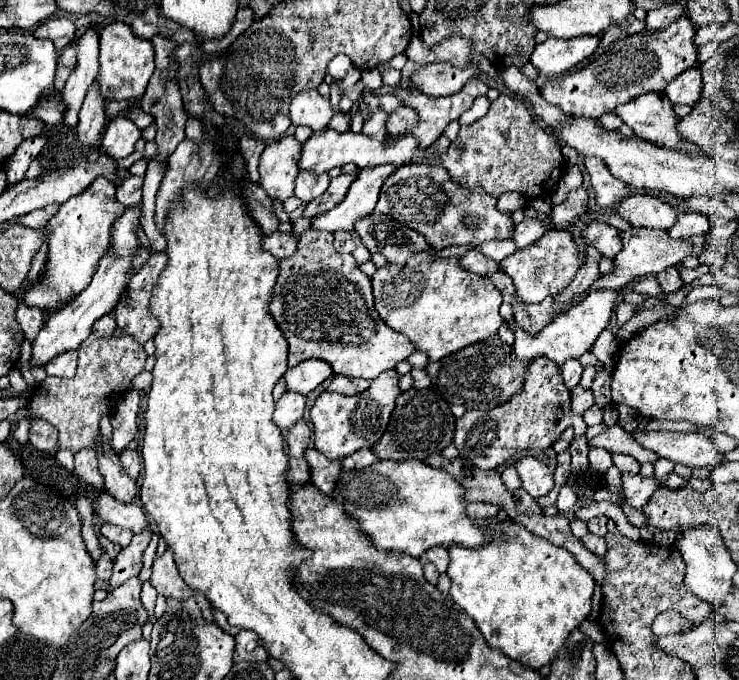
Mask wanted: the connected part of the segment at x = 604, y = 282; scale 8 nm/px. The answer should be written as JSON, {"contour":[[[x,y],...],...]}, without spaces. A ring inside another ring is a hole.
{"contour":[[[629,227],[625,231],[621,231],[621,243],[623,249],[617,253],[615,261],[615,271],[611,275],[601,275],[595,281],[595,287],[591,287],[591,291],[597,289],[613,289],[619,291],[621,287],[629,285],[631,281],[635,281],[637,277],[645,277],[645,275],[657,275],[659,271],[665,271],[667,267],[675,267],[677,263],[681,263],[685,257],[693,255],[693,257],[701,257],[705,243],[707,243],[707,235],[711,231],[707,231],[705,235],[697,235],[697,237],[687,237],[687,239],[671,239],[667,235],[667,231],[659,231],[659,229],[637,229],[637,227]]]}

